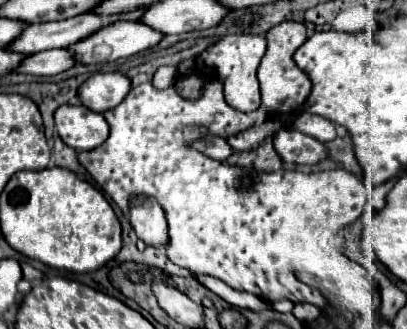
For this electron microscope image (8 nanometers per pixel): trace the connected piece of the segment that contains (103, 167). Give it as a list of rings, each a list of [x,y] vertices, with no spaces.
[[[283,21],[267,33],[267,53],[257,70],[263,95],[259,111],[237,113],[231,109],[225,103],[222,82],[209,75],[200,73],[203,89],[195,101],[183,99],[175,85],[157,89],[149,81],[133,87],[121,105],[103,113],[111,127],[109,139],[97,149],[79,151],[77,159],[93,181],[119,205],[123,215],[129,213],[131,199],[137,195],[157,199],[171,233],[167,257],[175,265],[217,277],[229,287],[249,291],[267,303],[279,299],[293,303],[309,301],[323,309],[325,297],[315,287],[297,279],[291,253],[301,247],[313,249],[317,237],[331,237],[343,225],[359,219],[365,207],[369,207],[369,187],[365,181],[359,181],[345,169],[307,175],[283,169],[263,177],[263,193],[243,193],[239,189],[243,179],[239,167],[213,161],[191,147],[191,141],[207,135],[223,139],[237,135],[279,111],[283,115],[299,115],[299,107],[303,107],[311,93],[311,81],[295,65],[293,53],[305,39],[305,25],[295,21]]]

